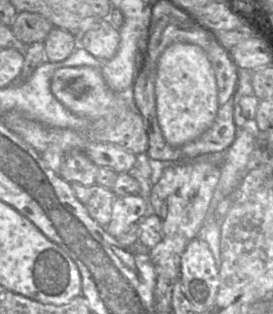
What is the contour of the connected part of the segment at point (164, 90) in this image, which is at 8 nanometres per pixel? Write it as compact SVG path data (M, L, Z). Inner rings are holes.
M176 42L165 48L157 62L155 101L161 132L173 147L195 140L212 125L219 109L216 76L200 46Z

